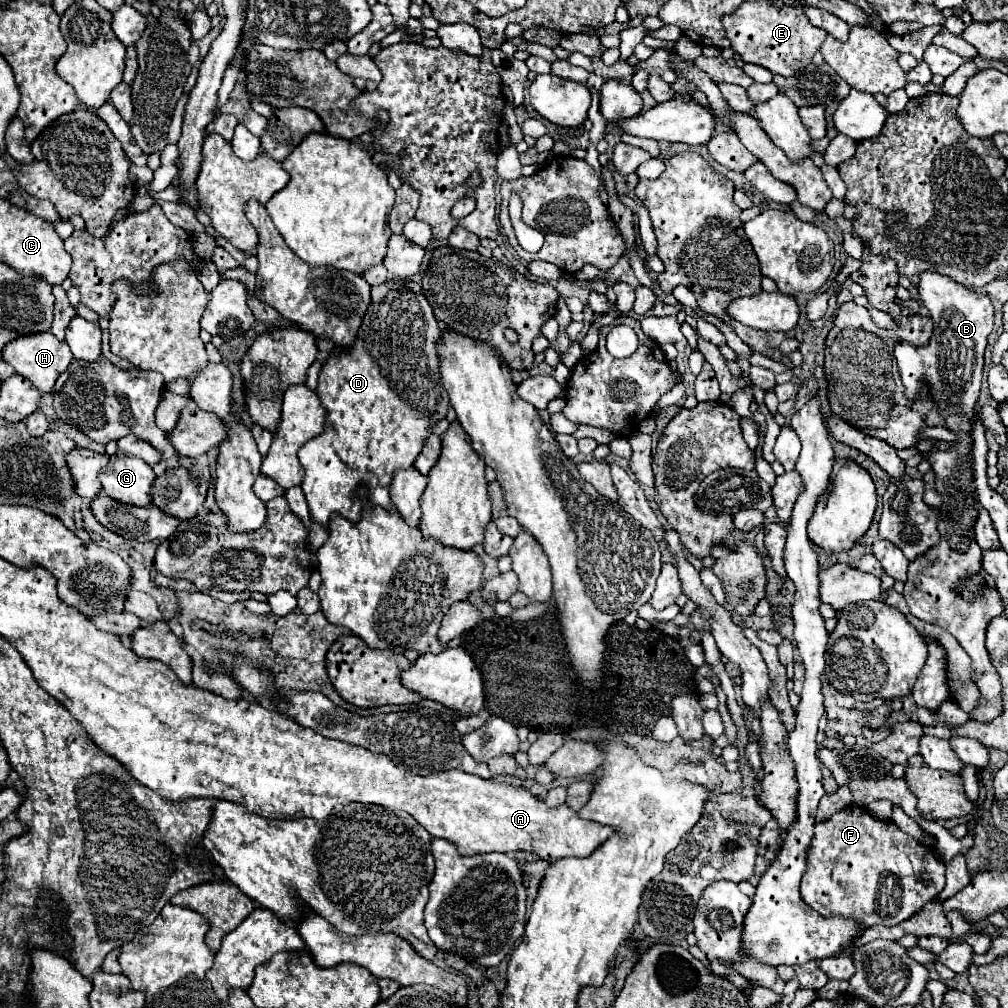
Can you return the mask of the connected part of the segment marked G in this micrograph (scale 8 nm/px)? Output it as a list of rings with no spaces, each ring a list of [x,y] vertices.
[[[115,452],[105,468],[99,470],[99,480],[109,498],[123,504],[149,506],[149,490],[155,480],[155,472],[147,462],[137,456]]]

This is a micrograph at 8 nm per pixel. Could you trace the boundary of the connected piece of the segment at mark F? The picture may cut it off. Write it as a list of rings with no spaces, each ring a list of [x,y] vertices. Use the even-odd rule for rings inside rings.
[[[849,806],[833,814],[829,820],[815,826],[811,846],[807,850],[807,870],[801,878],[801,898],[823,916],[843,916],[853,918],[861,926],[897,926],[899,922],[911,918],[927,902],[935,900],[945,886],[945,864],[939,862],[937,854],[919,844],[913,836],[901,832],[889,820],[877,820],[867,810]],[[921,872],[931,876],[931,886],[925,886],[919,880]]]

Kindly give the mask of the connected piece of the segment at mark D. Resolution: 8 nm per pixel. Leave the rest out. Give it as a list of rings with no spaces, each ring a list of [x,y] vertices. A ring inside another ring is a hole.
[[[389,278],[385,280],[383,284],[379,286],[371,286],[371,304],[363,316],[363,324],[355,336],[355,342],[351,348],[335,348],[323,362],[321,366],[321,372],[319,372],[319,386],[317,386],[317,396],[323,404],[323,408],[327,410],[327,418],[325,418],[325,428],[319,436],[315,436],[313,440],[309,440],[305,446],[301,446],[301,450],[297,452],[297,458],[305,470],[305,478],[301,482],[301,488],[305,492],[305,498],[307,498],[307,504],[309,504],[309,512],[311,516],[321,522],[323,526],[327,526],[329,522],[329,516],[333,512],[345,516],[347,520],[353,520],[357,522],[359,516],[361,516],[361,502],[359,498],[355,496],[355,490],[363,484],[367,486],[369,490],[369,502],[371,504],[377,504],[377,506],[383,506],[383,508],[391,508],[391,498],[389,498],[389,484],[391,484],[391,474],[399,468],[411,468],[419,450],[423,448],[423,442],[427,438],[427,434],[431,432],[431,428],[441,420],[445,418],[445,412],[449,408],[449,396],[441,384],[441,374],[439,374],[439,356],[437,356],[437,350],[435,350],[435,342],[439,342],[441,338],[441,328],[439,328],[439,322],[435,322],[435,314],[431,310],[431,304],[427,302],[425,294],[423,294],[423,288],[421,288],[421,282],[415,282],[411,278],[407,280],[401,280],[401,278]]]

